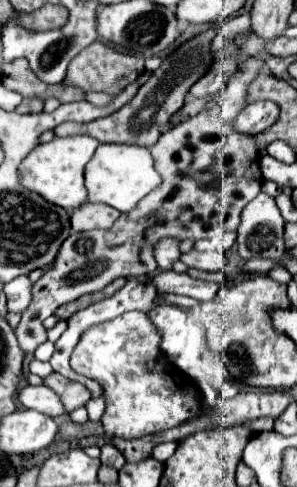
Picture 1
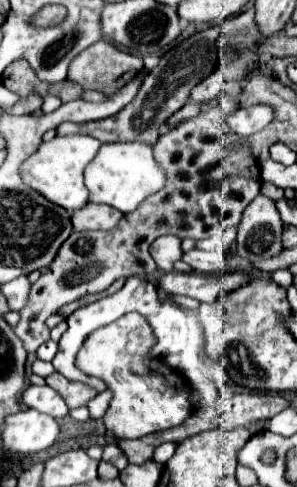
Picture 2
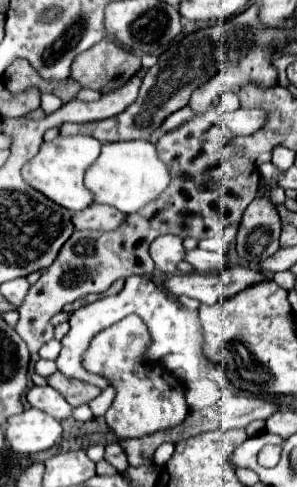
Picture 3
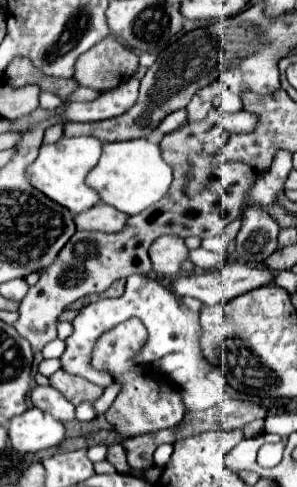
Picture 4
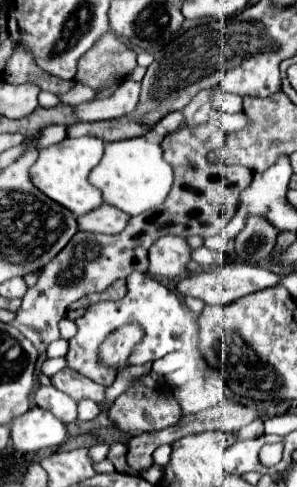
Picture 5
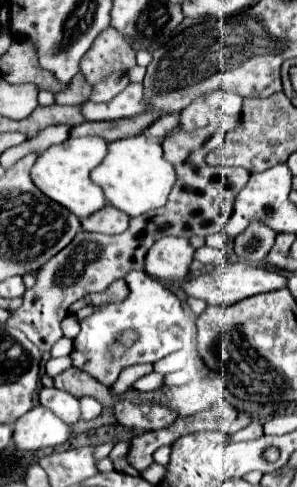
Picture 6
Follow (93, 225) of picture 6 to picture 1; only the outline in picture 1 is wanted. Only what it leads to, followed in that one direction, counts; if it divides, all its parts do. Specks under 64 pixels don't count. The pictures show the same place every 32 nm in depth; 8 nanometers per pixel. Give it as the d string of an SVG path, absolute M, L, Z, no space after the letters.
M86 202L70 214L70 224L72 224L74 232L94 230L94 228L110 228L118 216L120 216L120 212L112 206Z

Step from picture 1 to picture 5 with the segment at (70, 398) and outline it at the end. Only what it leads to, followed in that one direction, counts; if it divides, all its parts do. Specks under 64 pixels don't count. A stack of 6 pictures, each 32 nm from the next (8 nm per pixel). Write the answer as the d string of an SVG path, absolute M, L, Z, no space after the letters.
M60 370L50 380L52 380L54 388L62 390L70 398L74 398L76 402L84 400L84 398L90 398L94 402L102 402L104 400L104 390L106 390L104 386L94 384L92 380L80 376L76 372L72 372L72 370Z

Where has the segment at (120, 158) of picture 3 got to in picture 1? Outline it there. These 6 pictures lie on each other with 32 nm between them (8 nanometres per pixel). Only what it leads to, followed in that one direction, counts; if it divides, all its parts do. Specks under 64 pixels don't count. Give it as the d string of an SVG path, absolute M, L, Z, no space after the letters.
M100 144L92 160L86 164L84 180L88 190L88 202L98 202L112 206L120 212L130 212L138 204L138 200L142 200L160 184L162 178L154 168L148 148L128 144Z

